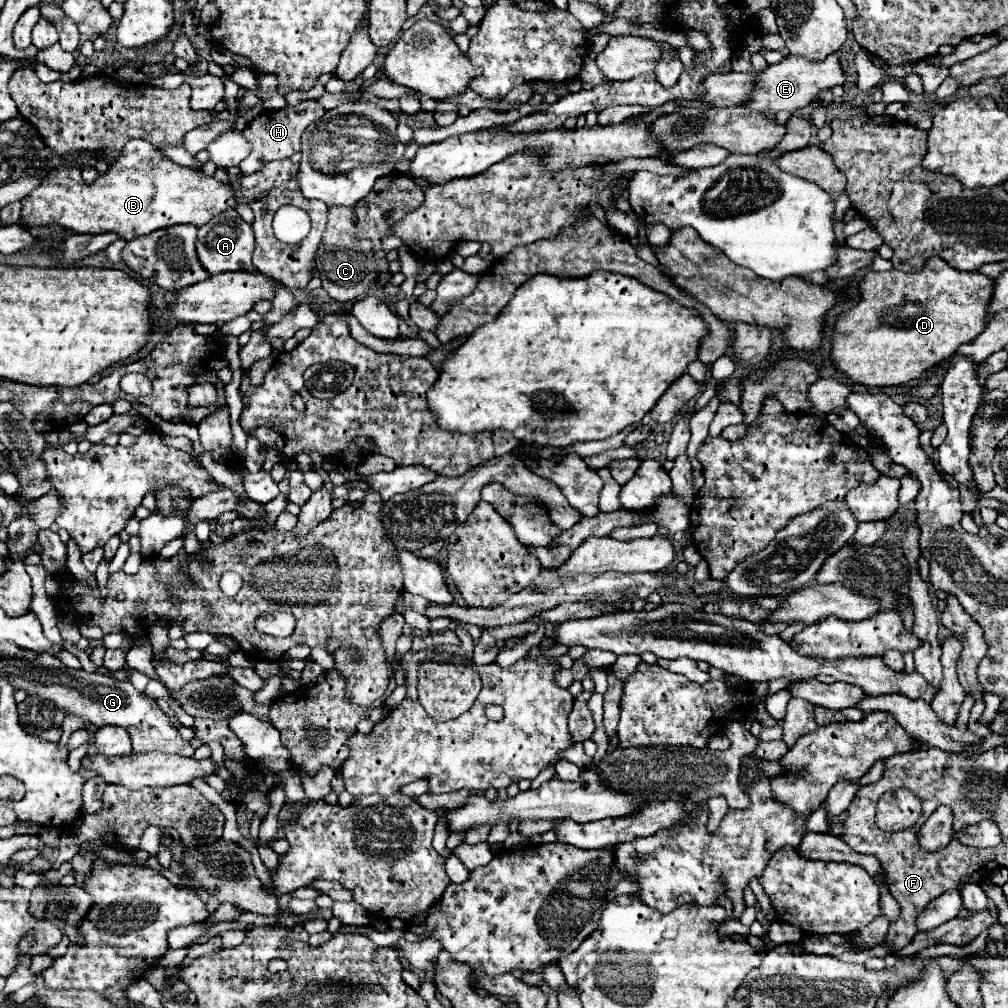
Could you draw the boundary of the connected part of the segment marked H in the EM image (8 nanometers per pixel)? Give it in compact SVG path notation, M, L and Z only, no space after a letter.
M304 100L296 106L288 106L284 110L278 110L278 112L262 112L256 120L252 120L246 128L244 128L244 138L250 140L254 144L254 150L250 152L250 156L240 164L240 170L242 174L254 174L260 170L260 166L264 162L270 162L270 160L284 160L284 158L290 158L292 154L300 152L300 138L302 138L302 132L316 120L320 120L324 114L324 108L314 102L314 100Z

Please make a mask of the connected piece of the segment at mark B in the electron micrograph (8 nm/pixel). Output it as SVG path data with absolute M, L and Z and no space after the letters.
M128 140L124 146L120 158L116 164L108 168L106 174L98 176L98 180L92 186L86 186L82 182L82 170L80 168L58 168L50 170L42 184L34 188L24 200L22 200L22 224L30 226L50 226L60 224L66 230L82 232L82 234L104 234L114 232L124 240L134 240L138 236L150 234L160 228L170 228L176 224L192 224L196 228L204 226L212 216L218 216L220 212L236 208L236 194L230 184L218 182L214 176L204 176L202 172L194 168L180 166L172 162L168 156L160 152L160 148L152 146L146 140Z

